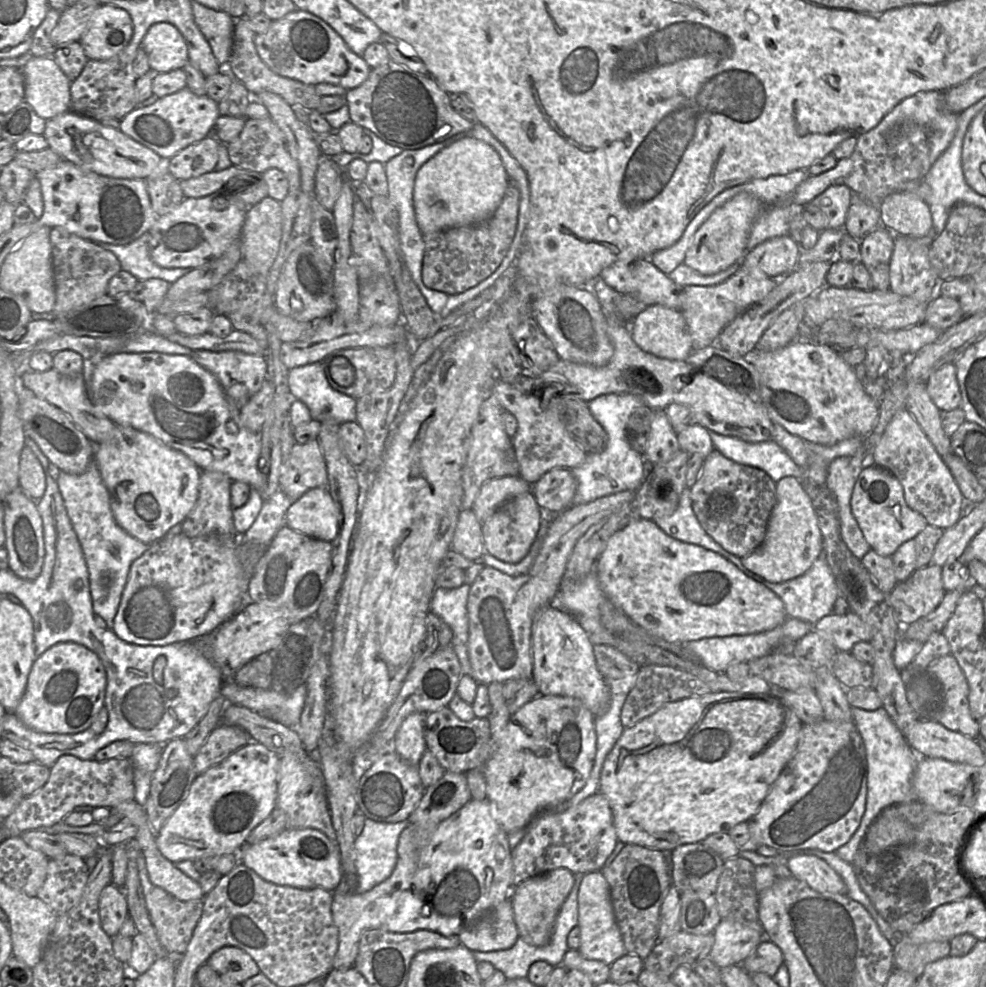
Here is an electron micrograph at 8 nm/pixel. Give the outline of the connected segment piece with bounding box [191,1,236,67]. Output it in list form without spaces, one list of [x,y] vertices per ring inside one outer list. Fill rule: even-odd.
[[[192,1],[194,21],[209,45],[218,63],[226,67],[229,63],[236,20],[228,13],[207,8]]]

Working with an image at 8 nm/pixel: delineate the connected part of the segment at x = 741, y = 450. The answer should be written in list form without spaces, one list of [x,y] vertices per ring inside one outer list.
[[[709,430],[714,447],[728,459],[766,472],[777,483],[784,477],[804,479],[804,469],[773,440],[751,443]]]

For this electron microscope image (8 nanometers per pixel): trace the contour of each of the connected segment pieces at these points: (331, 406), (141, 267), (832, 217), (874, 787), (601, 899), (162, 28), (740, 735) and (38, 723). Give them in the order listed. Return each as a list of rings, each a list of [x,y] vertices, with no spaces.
[[[322,362],[292,368],[289,371],[289,387],[292,398],[303,402],[309,408],[313,420],[331,421],[337,425],[356,421],[356,399],[331,387]]]
[[[149,232],[144,233],[127,245],[97,244],[113,253],[120,262],[121,270],[129,272],[138,281],[158,278],[171,284],[192,270],[187,268],[162,268],[155,264],[150,257]]]
[[[837,184],[829,186],[811,203],[827,216],[827,229],[841,229],[845,224],[848,209],[853,200],[852,190],[844,184]]]
[[[852,707],[851,714],[853,722],[863,739],[866,751],[867,795],[865,811],[859,827],[849,841],[835,851],[842,860],[849,863],[853,862],[869,826],[884,808],[893,804],[917,801],[912,780],[919,760],[919,756],[908,744],[906,738],[883,707],[871,711]]]
[[[601,870],[584,874],[578,891],[577,902],[578,926],[580,928],[579,952],[587,959],[602,961],[610,966],[627,952],[615,920],[610,887]]]
[[[159,22],[151,25],[141,41],[141,48],[154,73],[183,69],[189,62],[185,39],[171,23]]]
[[[716,692],[671,702],[635,725],[624,729],[622,735],[607,755],[600,775],[599,792],[609,800],[618,841],[650,849],[672,851],[683,844],[702,842],[717,832],[727,832],[741,822],[749,821],[759,810],[771,786],[792,758],[803,723],[778,695],[751,695]]]
[[[57,643],[34,661],[25,693],[13,714],[38,732],[77,734],[90,727],[104,706],[106,684],[106,672],[96,653],[78,643]]]

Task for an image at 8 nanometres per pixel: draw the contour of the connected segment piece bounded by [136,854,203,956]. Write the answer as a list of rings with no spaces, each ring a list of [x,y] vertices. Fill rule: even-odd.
[[[142,854],[138,855],[136,864],[149,918],[155,928],[161,946],[167,954],[180,954],[180,956],[182,956],[186,951],[193,931],[201,918],[203,900],[180,901],[176,899],[150,881],[145,858]]]

